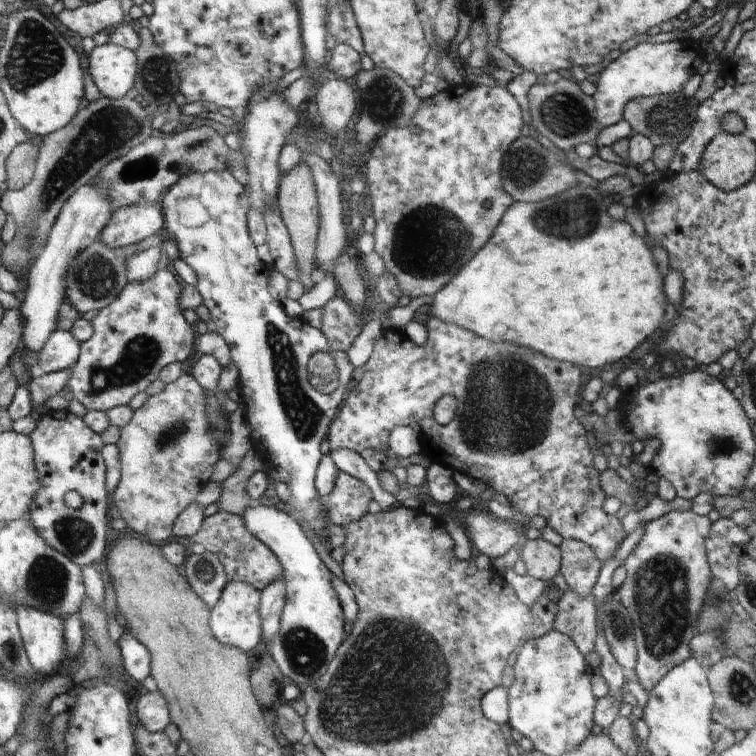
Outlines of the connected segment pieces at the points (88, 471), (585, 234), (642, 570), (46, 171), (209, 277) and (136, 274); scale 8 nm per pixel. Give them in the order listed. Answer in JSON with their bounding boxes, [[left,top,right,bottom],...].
[[30,410,112,567],[430,184,670,368],[616,510,713,692],[1,97,157,276],[162,170,354,543],[127,246,162,283]]

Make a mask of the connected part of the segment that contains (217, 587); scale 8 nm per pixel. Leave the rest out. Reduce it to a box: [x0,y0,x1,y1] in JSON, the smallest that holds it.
[182,551,230,609]

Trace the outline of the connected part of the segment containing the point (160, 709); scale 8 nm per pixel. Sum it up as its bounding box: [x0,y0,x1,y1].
[137,692,172,733]

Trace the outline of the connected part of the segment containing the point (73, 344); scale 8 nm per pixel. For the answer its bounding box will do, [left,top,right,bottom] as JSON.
[37,330,82,375]

